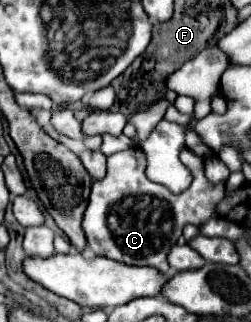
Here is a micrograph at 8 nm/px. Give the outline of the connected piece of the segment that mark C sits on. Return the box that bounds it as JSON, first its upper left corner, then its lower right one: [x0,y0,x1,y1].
[83,147,225,273]

